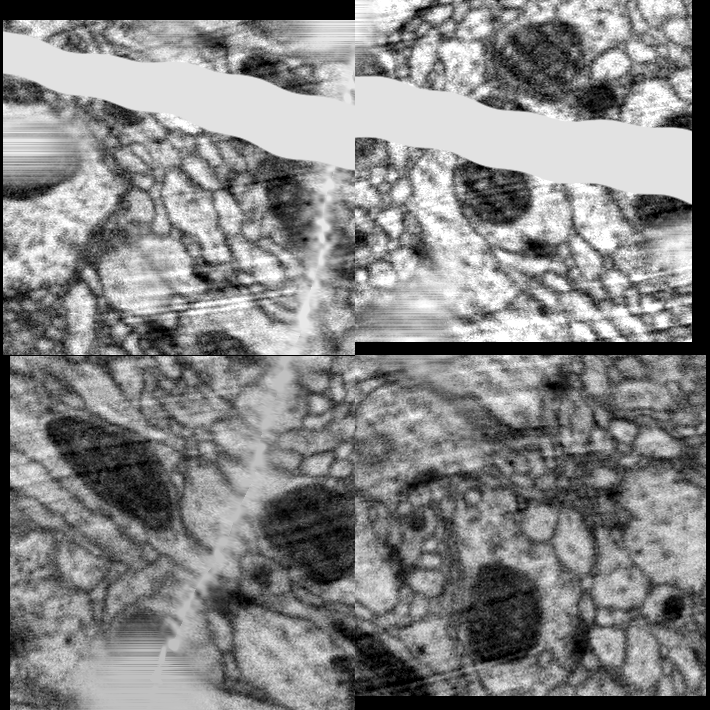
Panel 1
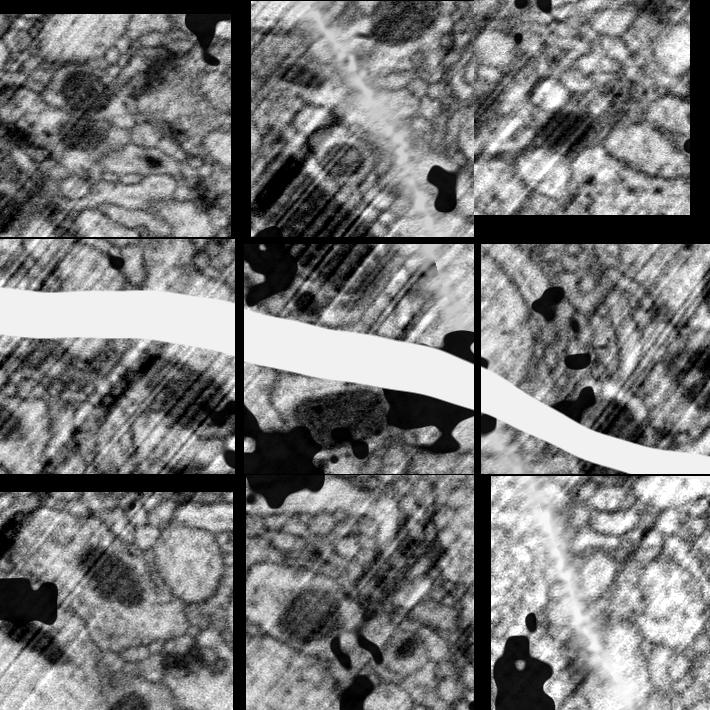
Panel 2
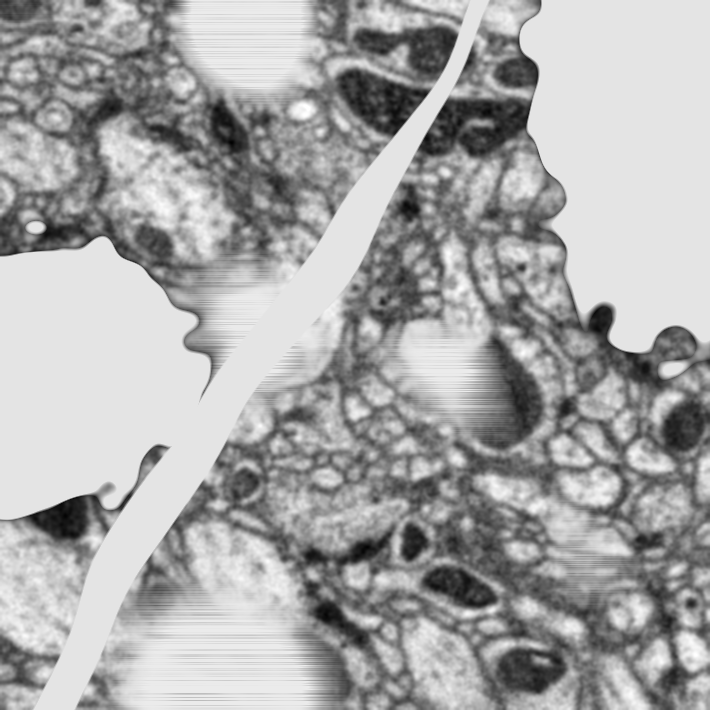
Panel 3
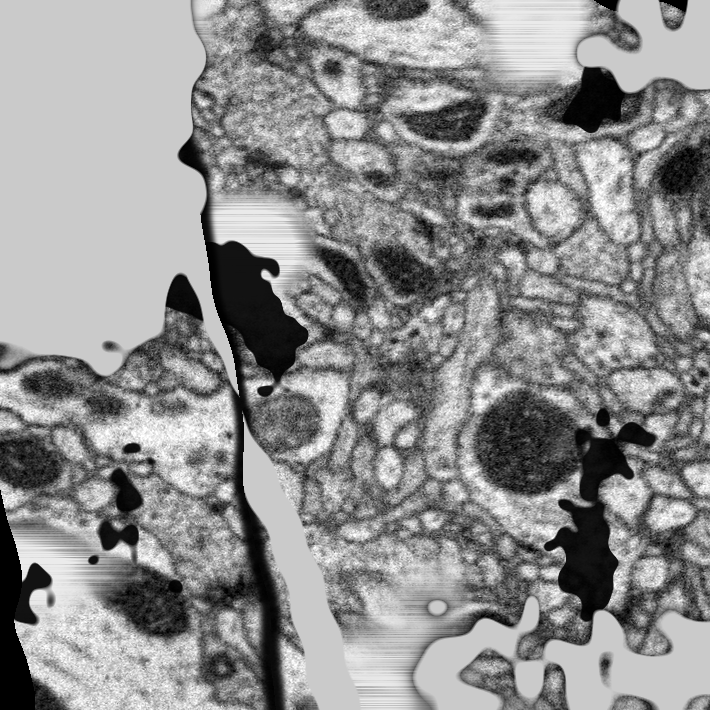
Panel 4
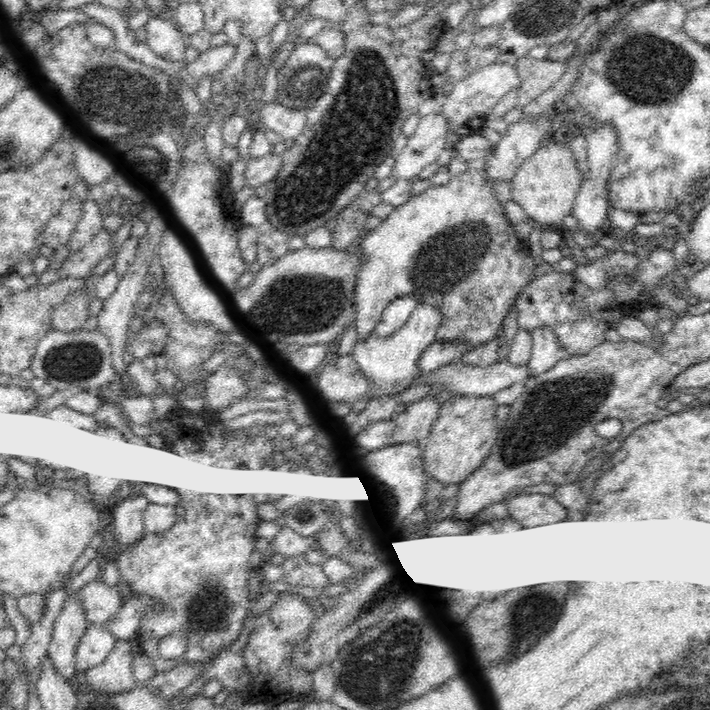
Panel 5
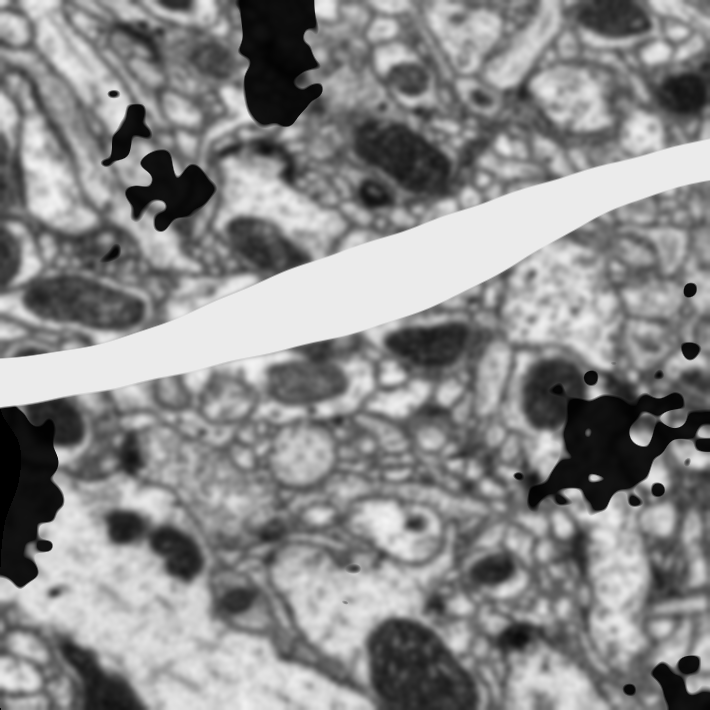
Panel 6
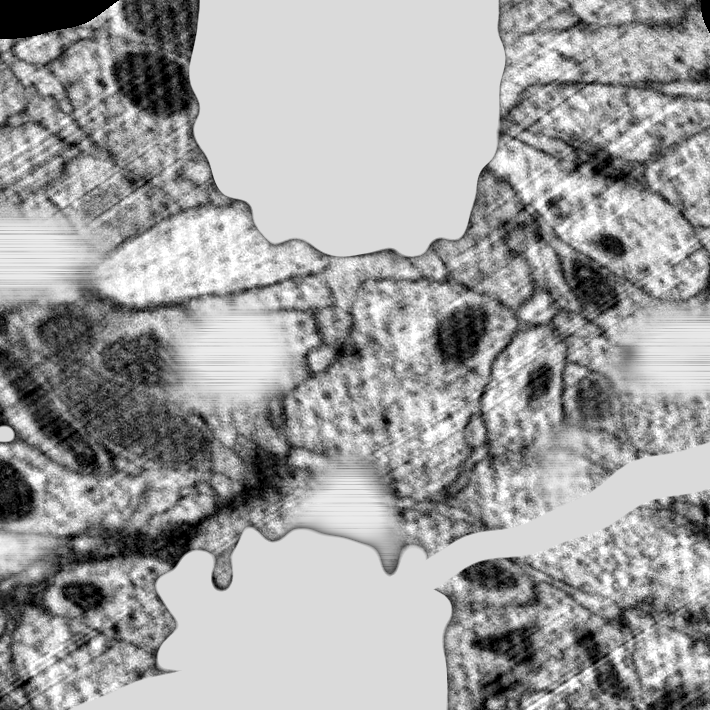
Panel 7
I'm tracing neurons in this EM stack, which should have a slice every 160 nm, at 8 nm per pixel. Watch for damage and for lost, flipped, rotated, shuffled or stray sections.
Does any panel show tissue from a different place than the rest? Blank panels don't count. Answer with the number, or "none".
7

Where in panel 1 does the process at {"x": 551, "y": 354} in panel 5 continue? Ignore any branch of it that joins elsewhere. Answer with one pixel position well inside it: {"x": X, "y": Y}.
{"x": 122, "y": 367}

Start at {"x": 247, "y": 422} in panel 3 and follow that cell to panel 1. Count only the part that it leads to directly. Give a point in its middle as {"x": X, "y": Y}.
{"x": 213, "y": 513}

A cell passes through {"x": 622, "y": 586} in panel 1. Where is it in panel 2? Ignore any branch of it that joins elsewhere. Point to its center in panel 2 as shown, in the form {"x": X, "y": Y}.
{"x": 608, "y": 701}

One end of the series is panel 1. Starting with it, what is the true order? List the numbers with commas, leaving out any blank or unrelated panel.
1, 5, 2, 6, 4, 3

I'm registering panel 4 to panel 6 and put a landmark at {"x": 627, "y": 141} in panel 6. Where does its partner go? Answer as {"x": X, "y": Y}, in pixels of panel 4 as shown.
{"x": 611, "y": 232}

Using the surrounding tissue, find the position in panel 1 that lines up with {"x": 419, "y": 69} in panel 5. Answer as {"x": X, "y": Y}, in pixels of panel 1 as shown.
{"x": 239, "y": 160}

